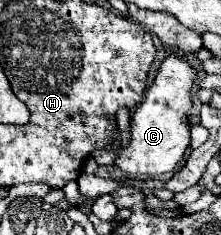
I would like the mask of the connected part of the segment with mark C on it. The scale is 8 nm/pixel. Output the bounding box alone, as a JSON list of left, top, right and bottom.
[114,55,194,177]

